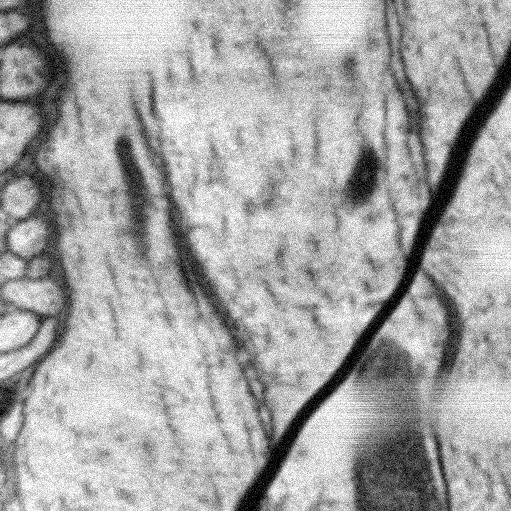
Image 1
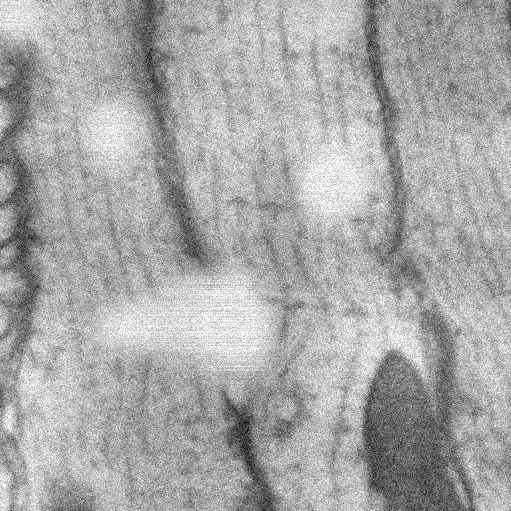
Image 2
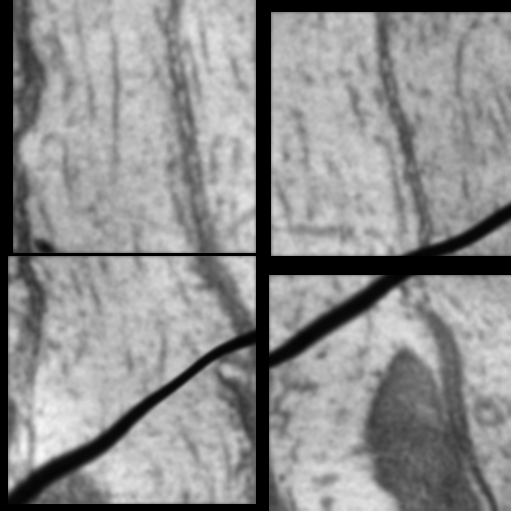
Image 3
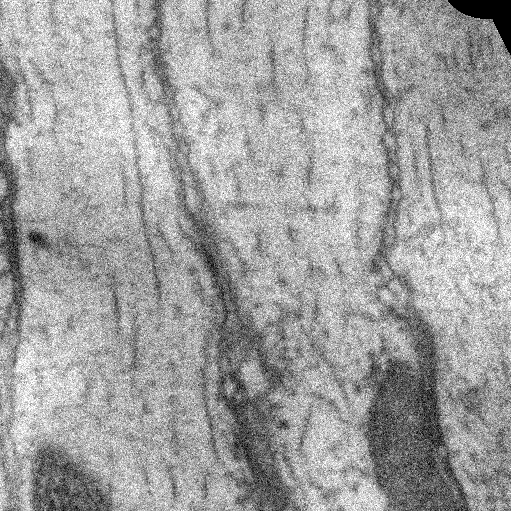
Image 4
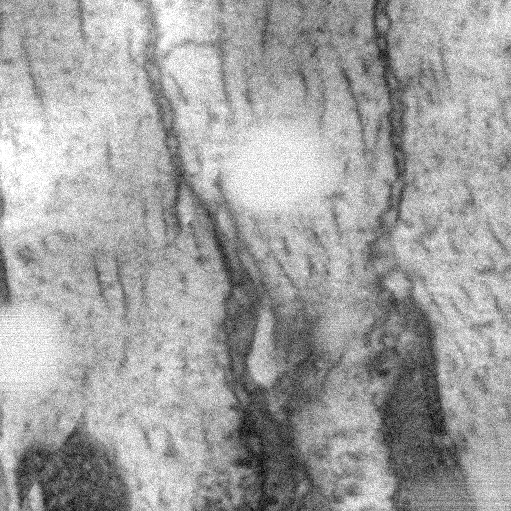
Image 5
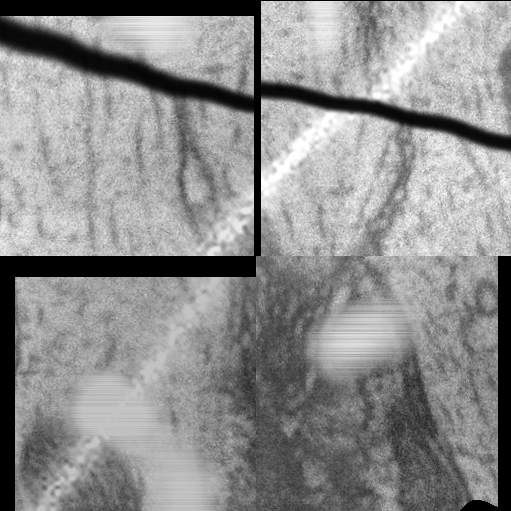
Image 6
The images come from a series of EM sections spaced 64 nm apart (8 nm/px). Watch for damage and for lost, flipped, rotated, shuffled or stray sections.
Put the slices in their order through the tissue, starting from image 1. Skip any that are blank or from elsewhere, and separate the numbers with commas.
1, 2, 3, 4, 5, 6

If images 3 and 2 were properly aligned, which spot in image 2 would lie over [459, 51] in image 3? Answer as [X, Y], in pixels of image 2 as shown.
[450, 28]

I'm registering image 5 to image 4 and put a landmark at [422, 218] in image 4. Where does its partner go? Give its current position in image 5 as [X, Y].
[431, 204]

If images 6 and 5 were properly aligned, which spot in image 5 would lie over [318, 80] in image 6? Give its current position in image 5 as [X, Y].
[329, 35]

